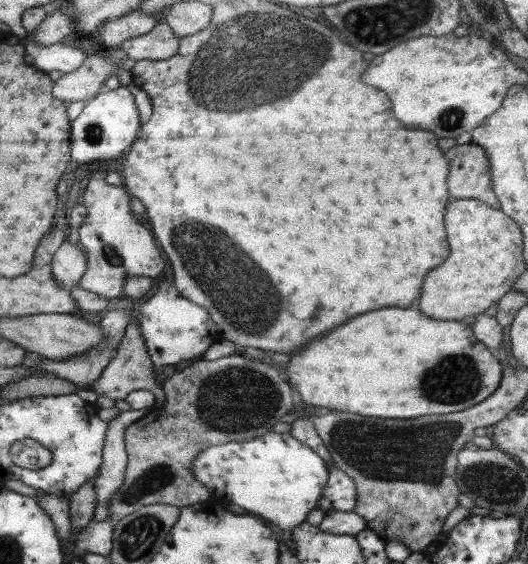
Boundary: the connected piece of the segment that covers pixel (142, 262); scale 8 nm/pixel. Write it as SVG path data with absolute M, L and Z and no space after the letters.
M108 172L95 173L83 194L86 218L78 232L79 246L85 251L88 265L77 285L111 299L123 292L124 280L128 276L158 279L165 268L165 260L151 230L140 224L132 212L129 192L123 185L114 186L105 181Z

